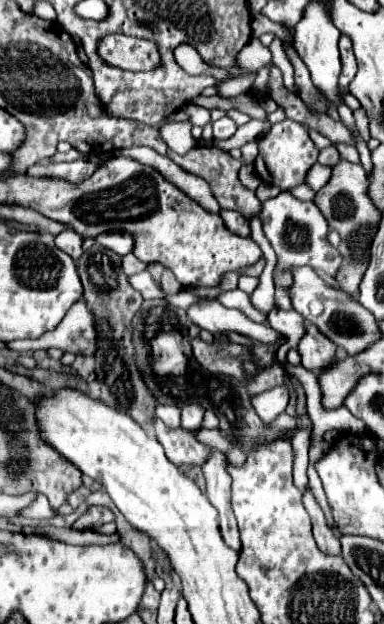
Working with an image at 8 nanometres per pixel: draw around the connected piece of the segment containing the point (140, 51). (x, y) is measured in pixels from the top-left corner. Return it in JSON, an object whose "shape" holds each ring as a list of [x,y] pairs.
{"shape":[[[122,33],[104,35],[98,41],[98,55],[112,67],[126,71],[152,71],[160,63],[158,49],[152,41],[126,37]]]}

